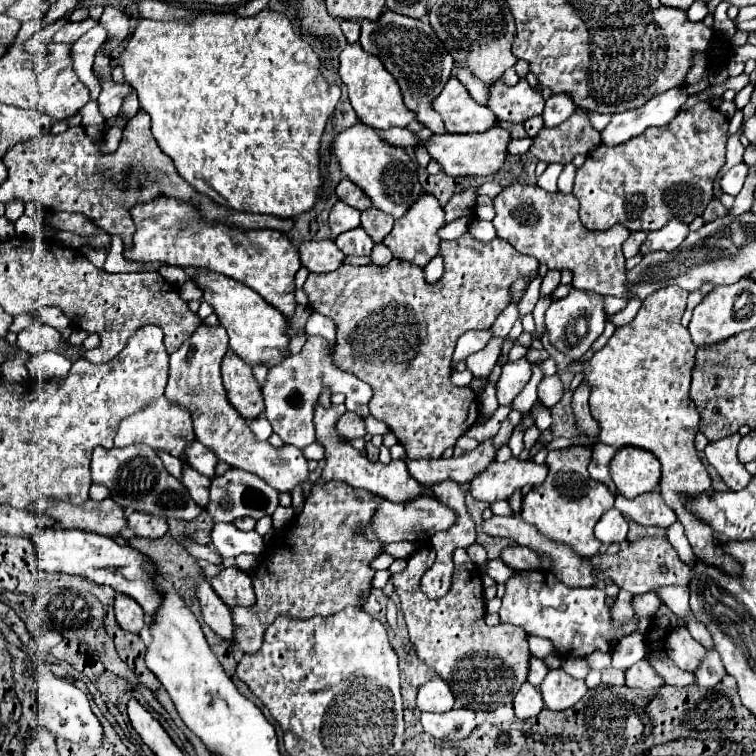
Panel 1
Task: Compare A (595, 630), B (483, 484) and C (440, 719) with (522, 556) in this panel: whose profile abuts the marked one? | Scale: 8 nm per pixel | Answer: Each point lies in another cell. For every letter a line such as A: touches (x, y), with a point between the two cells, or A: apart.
A: touches (526, 569)
B: apart
C: apart

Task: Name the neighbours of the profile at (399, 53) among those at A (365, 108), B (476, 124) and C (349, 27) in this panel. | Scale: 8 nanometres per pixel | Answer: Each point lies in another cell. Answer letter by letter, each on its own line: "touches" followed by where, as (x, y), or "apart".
A: touches (392, 76)
B: touches (437, 96)
C: touches (359, 31)

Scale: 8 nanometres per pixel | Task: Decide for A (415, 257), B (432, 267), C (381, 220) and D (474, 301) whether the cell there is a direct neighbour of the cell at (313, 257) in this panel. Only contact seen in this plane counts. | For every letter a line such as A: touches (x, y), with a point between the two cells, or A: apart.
A: apart
B: apart
C: apart
D: touches (327, 272)

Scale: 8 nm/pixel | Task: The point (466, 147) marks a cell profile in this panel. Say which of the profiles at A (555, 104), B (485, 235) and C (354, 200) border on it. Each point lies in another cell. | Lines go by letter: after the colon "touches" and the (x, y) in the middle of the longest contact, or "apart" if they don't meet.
A: apart
B: apart
C: apart

